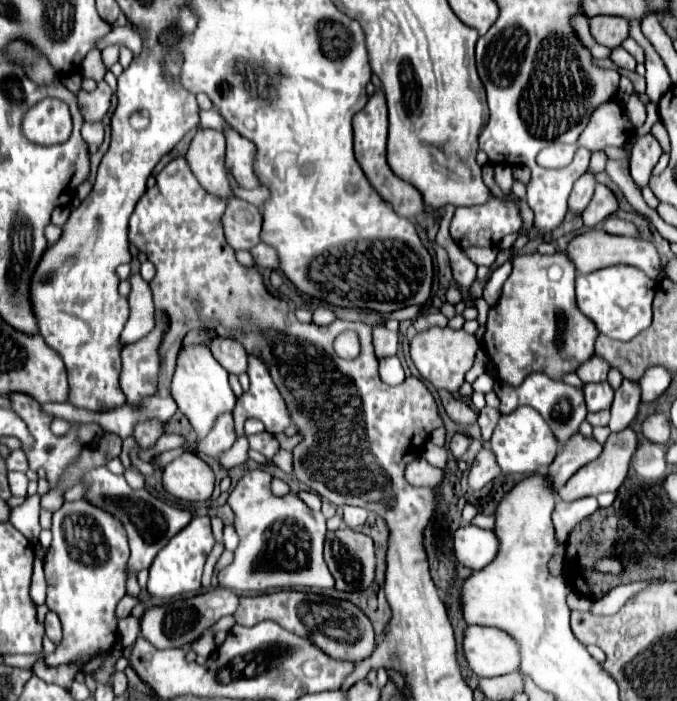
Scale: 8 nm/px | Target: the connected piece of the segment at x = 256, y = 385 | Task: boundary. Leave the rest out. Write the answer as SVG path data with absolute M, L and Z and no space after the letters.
M250 354L246 374L250 378L250 390L236 400L236 406L232 410L236 438L242 436L246 418L258 418L270 434L284 432L284 428L290 426L292 420L288 418L288 410L268 374L268 368L264 366L264 362L260 362L260 358Z

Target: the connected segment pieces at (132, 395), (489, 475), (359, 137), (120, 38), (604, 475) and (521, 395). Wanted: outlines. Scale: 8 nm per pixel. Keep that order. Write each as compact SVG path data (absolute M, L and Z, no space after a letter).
M156 312L156 328L152 334L144 336L142 340L126 346L122 350L122 374L120 374L120 388L126 396L126 402L136 406L142 398L156 394L158 382L158 342L162 340L164 328L164 314Z
M488 442L480 448L480 452L476 454L472 466L470 466L470 478L468 484L472 490L480 490L484 488L490 480L494 480L500 474L500 466L496 466L496 458L494 452L490 450Z
M378 90L368 98L368 104L354 116L352 122L352 130L354 130L354 156L358 160L358 164L362 166L366 178L370 180L370 184L376 188L376 192L392 204L392 208L396 210L396 214L404 216L404 218L414 218L424 214L424 200L420 196L420 192L416 192L416 188L412 188L408 182L400 180L386 164L386 134L388 134L388 114L386 114L386 98L384 92Z
M116 26L116 28L102 40L102 44L100 44L98 50L104 50L104 48L110 46L110 44L122 44L122 46L130 48L134 56L140 56L140 50L142 50L142 38L140 38L140 34L138 34L134 28L130 28L130 26Z
M624 428L620 432L610 432L602 454L592 460L590 464L582 466L572 480L568 480L562 488L560 488L560 498L562 500L578 500L578 498L586 498L586 496L598 496L602 492L616 492L620 488L620 484L624 482L626 474L628 474L628 466L630 466L630 458L636 450L636 434L632 428Z
M532 372L520 386L510 386L506 382L496 382L494 384L494 392L500 398L500 412L512 412L516 410L520 404L526 404L530 408L534 408L536 412L542 414L542 418L550 424L554 436L558 438L560 444L564 444L574 432L578 432L578 426L582 424L582 420L586 418L588 410L584 404L584 390L576 388L576 386L568 386L560 380L552 380L542 372Z

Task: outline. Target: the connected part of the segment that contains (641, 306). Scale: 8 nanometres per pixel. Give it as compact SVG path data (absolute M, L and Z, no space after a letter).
M618 264L596 270L592 274L576 276L576 300L578 308L596 324L596 328L612 340L632 340L646 330L652 322L652 302L657 285L642 270Z

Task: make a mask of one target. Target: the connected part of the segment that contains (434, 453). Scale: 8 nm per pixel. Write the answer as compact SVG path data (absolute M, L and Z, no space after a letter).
M426 442L426 450L422 454L432 466L438 466L438 468L444 468L446 462L448 462L448 450L446 448L440 448L440 446L434 446L432 442Z

